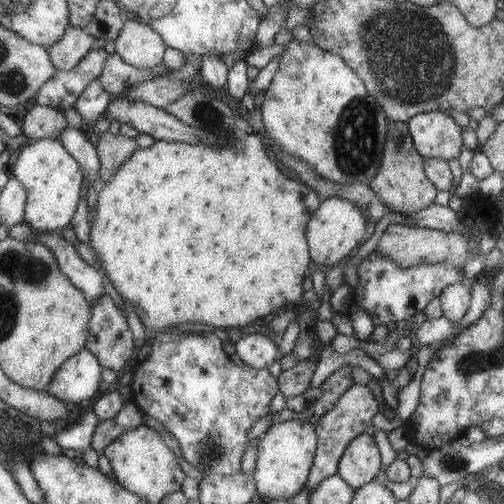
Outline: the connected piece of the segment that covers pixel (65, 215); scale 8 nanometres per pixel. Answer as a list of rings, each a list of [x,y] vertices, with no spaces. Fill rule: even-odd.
[[[55,138],[30,141],[19,150],[17,159],[7,167],[7,172],[26,190],[24,222],[31,229],[39,233],[53,233],[69,224],[81,196],[83,174],[79,163],[64,149],[61,141]]]

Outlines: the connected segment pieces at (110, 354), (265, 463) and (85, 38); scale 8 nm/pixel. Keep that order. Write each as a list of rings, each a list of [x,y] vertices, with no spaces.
[[[103,293],[92,302],[92,318],[84,348],[96,355],[102,368],[120,372],[135,352],[125,317]]]
[[[286,420],[269,425],[257,445],[256,463],[252,477],[257,499],[285,501],[305,487],[312,465],[317,435],[307,421]]]
[[[69,25],[60,40],[47,48],[48,59],[57,71],[70,71],[88,53],[95,39],[82,28]]]

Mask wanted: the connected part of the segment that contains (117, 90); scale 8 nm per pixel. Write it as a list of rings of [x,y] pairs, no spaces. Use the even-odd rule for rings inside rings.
[[[117,53],[108,55],[104,68],[97,80],[112,97],[125,93],[134,85],[144,81],[151,81],[157,77],[164,77],[169,72],[168,68],[159,63],[150,69],[138,69],[126,63]]]

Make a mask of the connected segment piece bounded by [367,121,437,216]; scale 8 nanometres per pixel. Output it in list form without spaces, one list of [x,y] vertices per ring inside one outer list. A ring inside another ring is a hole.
[[[389,122],[381,166],[377,174],[367,182],[367,186],[382,203],[386,204],[390,212],[399,212],[405,216],[433,203],[437,192],[433,183],[429,182],[427,174],[423,174],[424,168],[421,168],[421,164],[424,164],[423,157],[416,152],[411,140],[407,123]]]

